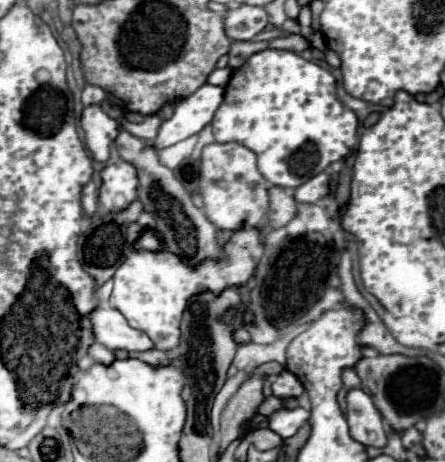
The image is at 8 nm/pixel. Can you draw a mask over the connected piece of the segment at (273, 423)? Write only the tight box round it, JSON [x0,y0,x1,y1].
[268,408,310,440]

